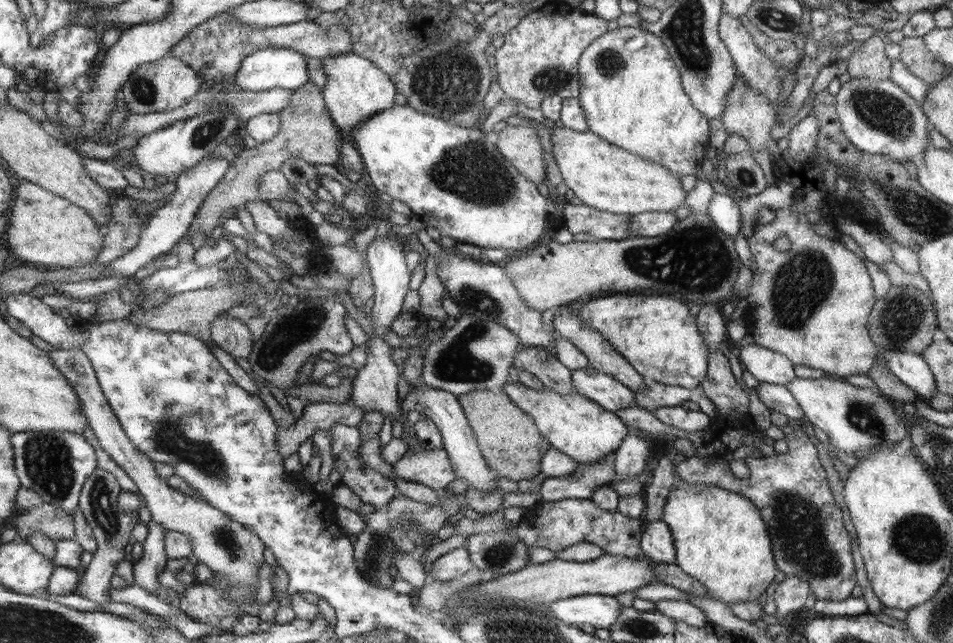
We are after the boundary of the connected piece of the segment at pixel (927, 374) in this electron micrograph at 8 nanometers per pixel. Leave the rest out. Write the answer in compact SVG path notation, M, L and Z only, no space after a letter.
M886 350L884 357L890 372L904 384L908 384L919 399L929 403L936 395L934 375L920 354L906 350Z

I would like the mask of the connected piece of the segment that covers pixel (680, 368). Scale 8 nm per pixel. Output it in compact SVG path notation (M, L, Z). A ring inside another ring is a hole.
M614 293L612 296L601 296L581 302L578 304L578 310L580 320L602 334L602 338L606 338L606 342L618 351L618 354L622 354L648 382L681 386L693 392L700 390L709 374L710 345L706 345L696 316L688 314L688 306L680 302L680 299L643 293Z

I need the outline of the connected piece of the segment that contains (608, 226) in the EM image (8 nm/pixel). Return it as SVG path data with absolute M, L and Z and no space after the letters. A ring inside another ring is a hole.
M567 202L563 210L564 226L573 235L588 232L593 240L622 240L631 234L629 220L633 215L604 212L585 204Z

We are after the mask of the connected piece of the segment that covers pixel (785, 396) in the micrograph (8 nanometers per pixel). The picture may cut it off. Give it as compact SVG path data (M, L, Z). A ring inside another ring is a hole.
M764 382L756 387L755 392L758 395L758 401L764 403L770 411L782 413L793 423L800 423L801 418L804 418L804 411L788 391L787 385Z

